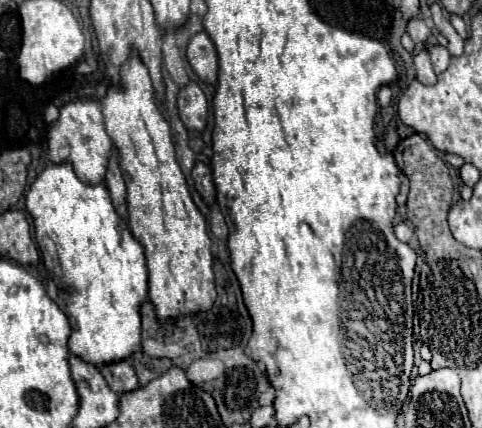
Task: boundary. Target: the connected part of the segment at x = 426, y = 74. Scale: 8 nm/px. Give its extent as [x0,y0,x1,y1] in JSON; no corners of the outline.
[413,52,437,84]

